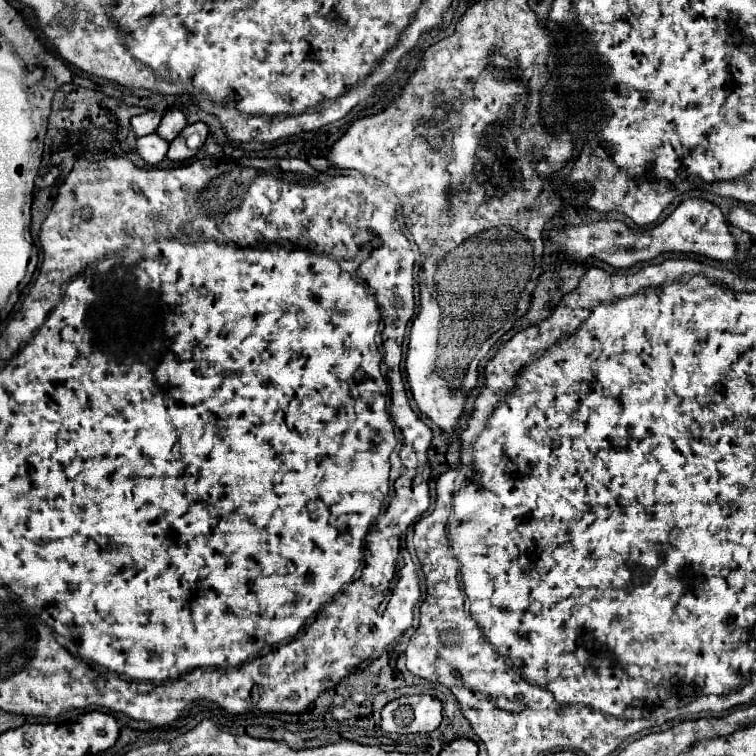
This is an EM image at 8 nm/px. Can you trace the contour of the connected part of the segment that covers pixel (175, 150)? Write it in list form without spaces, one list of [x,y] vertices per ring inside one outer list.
[[[193,123],[193,125],[187,125],[187,127],[185,127],[185,129],[169,143],[167,159],[177,161],[177,163],[191,159],[191,157],[195,155],[195,151],[189,149],[189,147],[185,145],[185,141],[187,141],[189,135],[193,135],[193,133],[199,133],[199,135],[201,135],[201,133],[205,133],[205,131],[207,131],[207,125],[205,125],[205,123]]]

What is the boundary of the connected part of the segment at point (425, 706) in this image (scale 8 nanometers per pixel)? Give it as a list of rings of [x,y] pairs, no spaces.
[[[411,695],[383,707],[381,729],[389,733],[427,733],[441,723],[441,701],[431,695]]]

